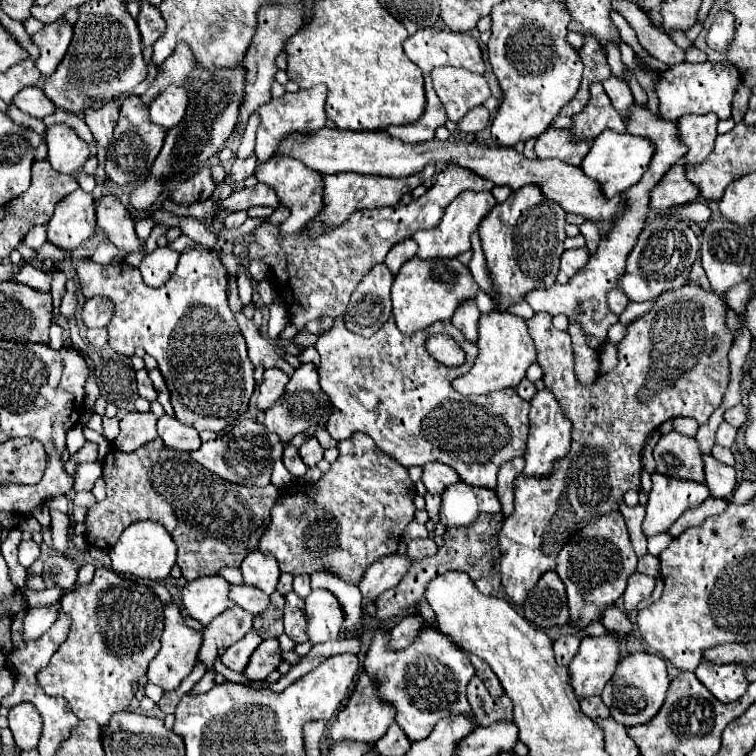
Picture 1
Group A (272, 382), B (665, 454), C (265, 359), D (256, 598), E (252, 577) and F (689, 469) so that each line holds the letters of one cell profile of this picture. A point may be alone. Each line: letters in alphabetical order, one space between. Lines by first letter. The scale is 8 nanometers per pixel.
A
B F
C
D
E

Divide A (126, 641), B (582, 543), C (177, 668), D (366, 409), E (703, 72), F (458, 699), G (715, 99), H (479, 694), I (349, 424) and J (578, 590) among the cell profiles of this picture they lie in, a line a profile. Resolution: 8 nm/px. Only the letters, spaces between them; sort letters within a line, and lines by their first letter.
A
B J
C
D I
E G
F
H

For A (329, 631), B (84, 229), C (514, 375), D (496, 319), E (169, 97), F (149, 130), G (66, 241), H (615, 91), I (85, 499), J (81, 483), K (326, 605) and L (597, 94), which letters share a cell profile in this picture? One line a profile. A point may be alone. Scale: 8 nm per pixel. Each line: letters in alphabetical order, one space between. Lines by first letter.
A K
B G
C D
E
F
H
I
J
L

